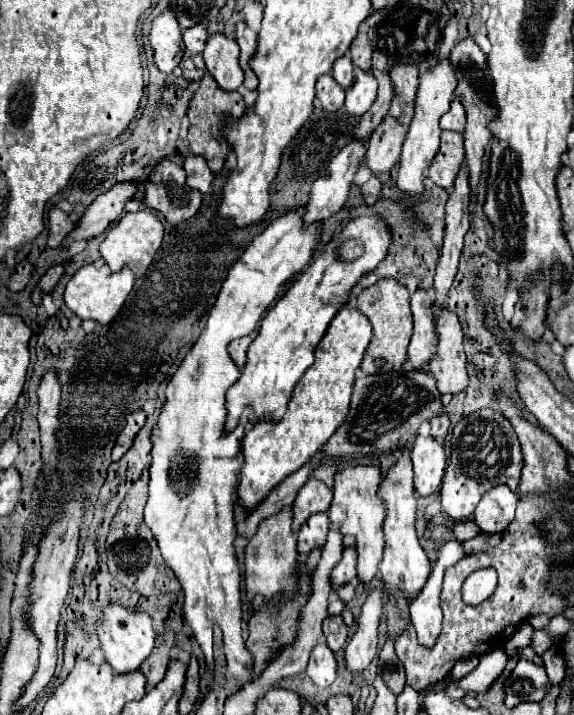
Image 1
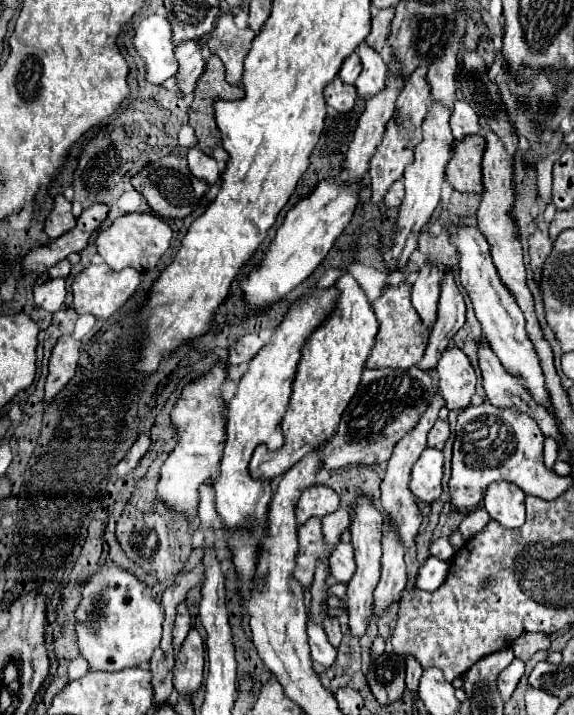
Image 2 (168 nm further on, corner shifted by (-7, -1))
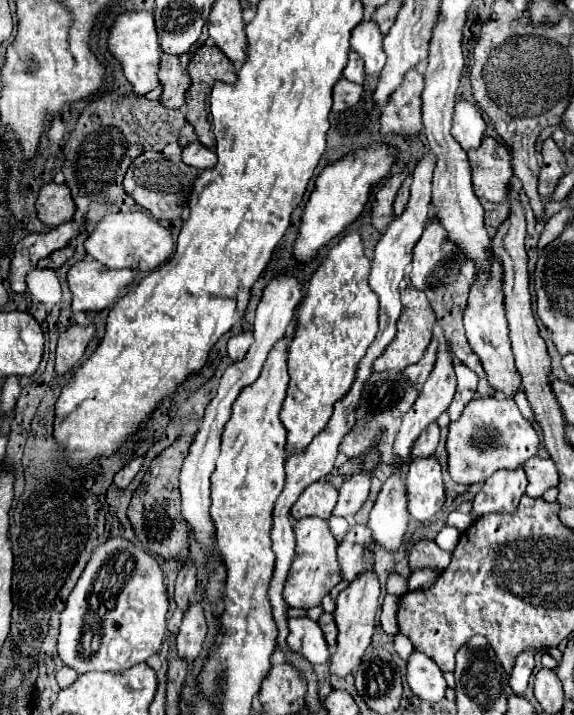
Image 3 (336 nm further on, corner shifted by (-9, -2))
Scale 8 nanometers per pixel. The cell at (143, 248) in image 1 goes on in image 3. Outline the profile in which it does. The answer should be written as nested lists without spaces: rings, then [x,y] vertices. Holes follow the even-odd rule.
[[[117,212],[101,218],[97,228],[85,240],[85,250],[107,268],[131,268],[135,272],[151,272],[159,268],[173,252],[173,238],[169,228],[143,212]]]

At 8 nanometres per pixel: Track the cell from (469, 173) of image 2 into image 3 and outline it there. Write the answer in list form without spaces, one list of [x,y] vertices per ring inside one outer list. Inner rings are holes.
[[[483,136],[481,146],[467,154],[471,164],[475,196],[495,204],[503,202],[507,198],[507,186],[513,176],[507,146],[491,136]]]

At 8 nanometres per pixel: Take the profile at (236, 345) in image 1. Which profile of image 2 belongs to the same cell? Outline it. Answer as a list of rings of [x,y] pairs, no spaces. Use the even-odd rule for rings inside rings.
[[[251,333],[251,335],[243,335],[235,341],[235,345],[229,347],[229,363],[231,365],[241,365],[241,363],[247,363],[251,361],[259,349],[263,347],[263,341],[259,339],[257,333]]]

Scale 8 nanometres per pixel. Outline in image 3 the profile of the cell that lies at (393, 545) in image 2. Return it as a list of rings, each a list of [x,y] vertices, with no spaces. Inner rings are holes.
[[[393,474],[381,488],[377,502],[369,514],[369,528],[373,532],[375,544],[379,544],[387,554],[395,556],[405,540],[409,526],[407,496],[399,474]]]

